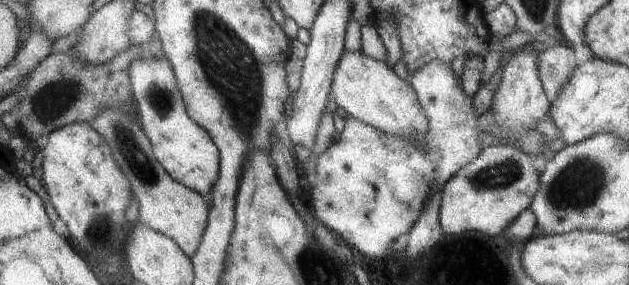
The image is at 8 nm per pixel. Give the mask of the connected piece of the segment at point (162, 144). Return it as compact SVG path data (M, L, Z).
M151 56L133 63L129 74L136 96L136 117L152 141L157 160L175 180L209 199L220 179L220 148L211 134L189 116L171 62L165 56L157 59Z

